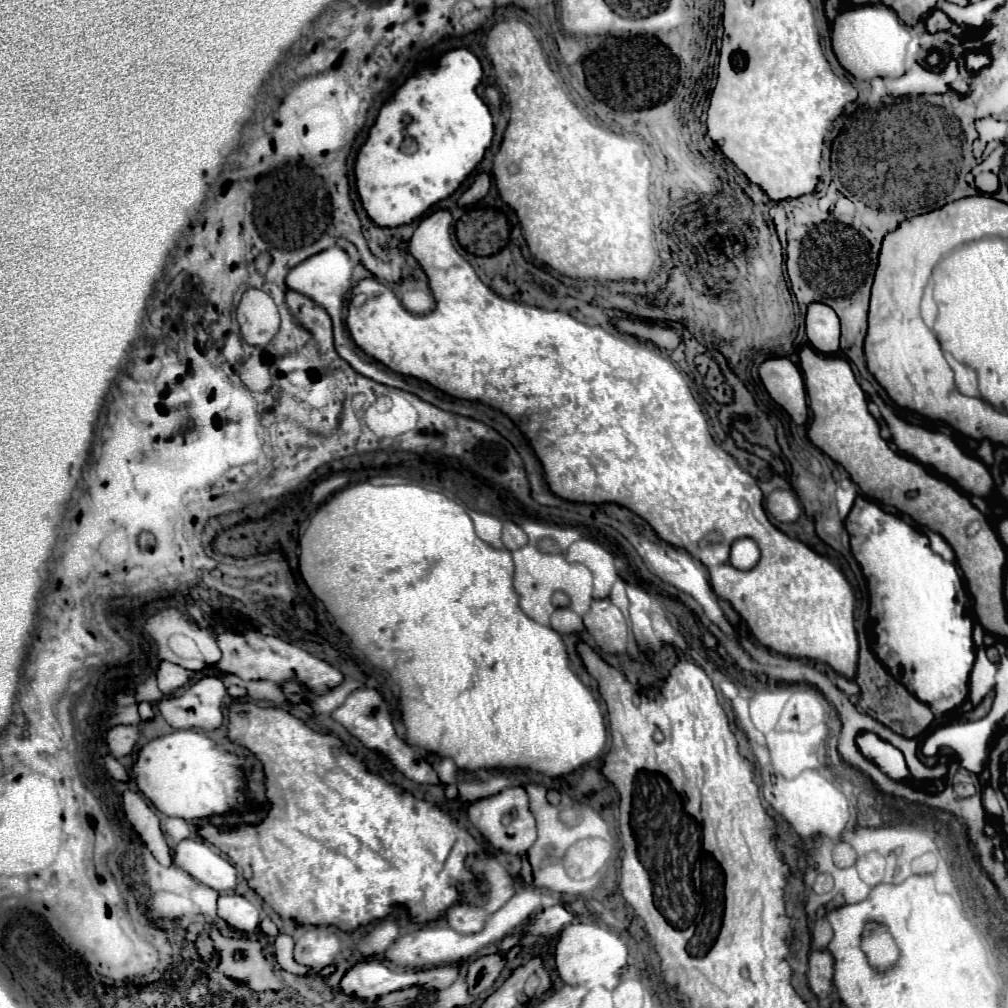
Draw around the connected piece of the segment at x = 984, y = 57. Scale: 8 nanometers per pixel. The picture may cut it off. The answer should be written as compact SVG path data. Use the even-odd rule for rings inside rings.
M983 48L983 50L975 50L975 52L967 52L965 62L967 62L969 70L979 70L979 68L987 66L991 62L991 58L989 58L987 48Z

